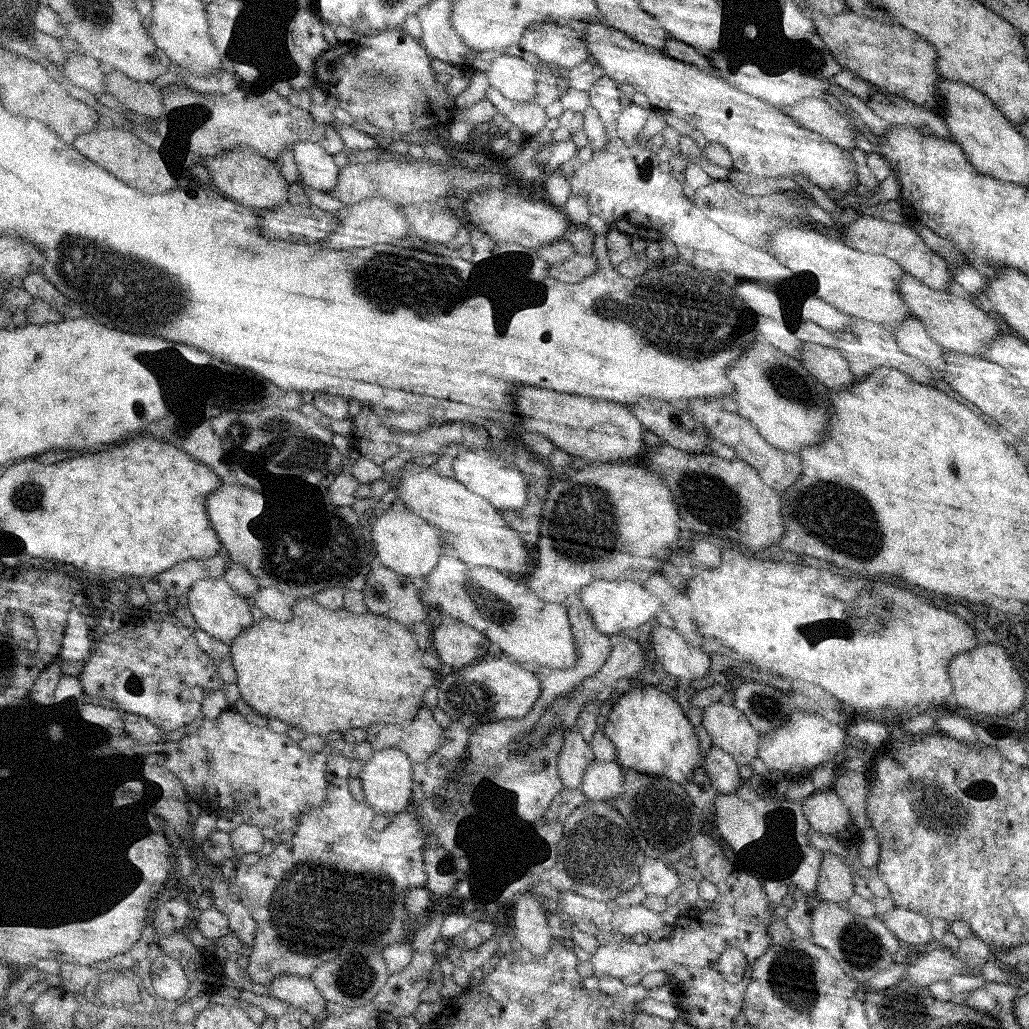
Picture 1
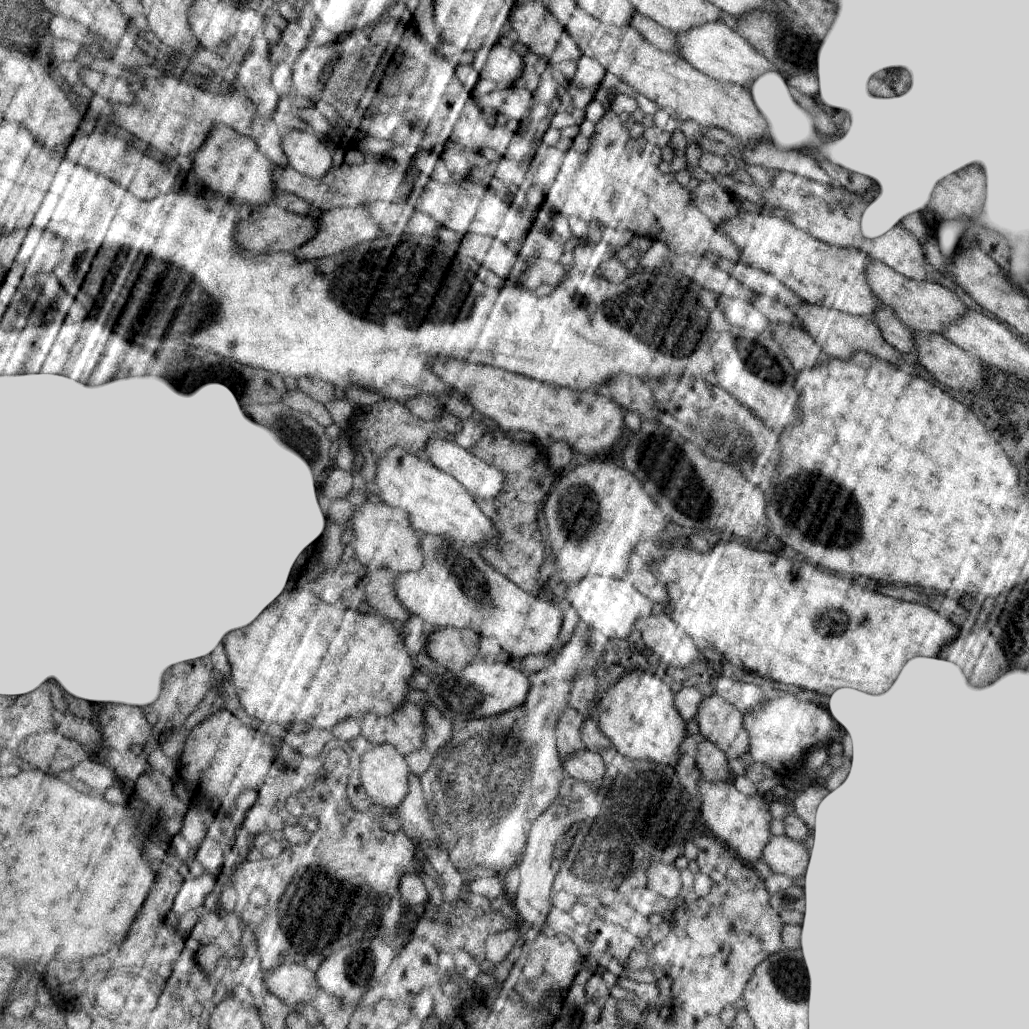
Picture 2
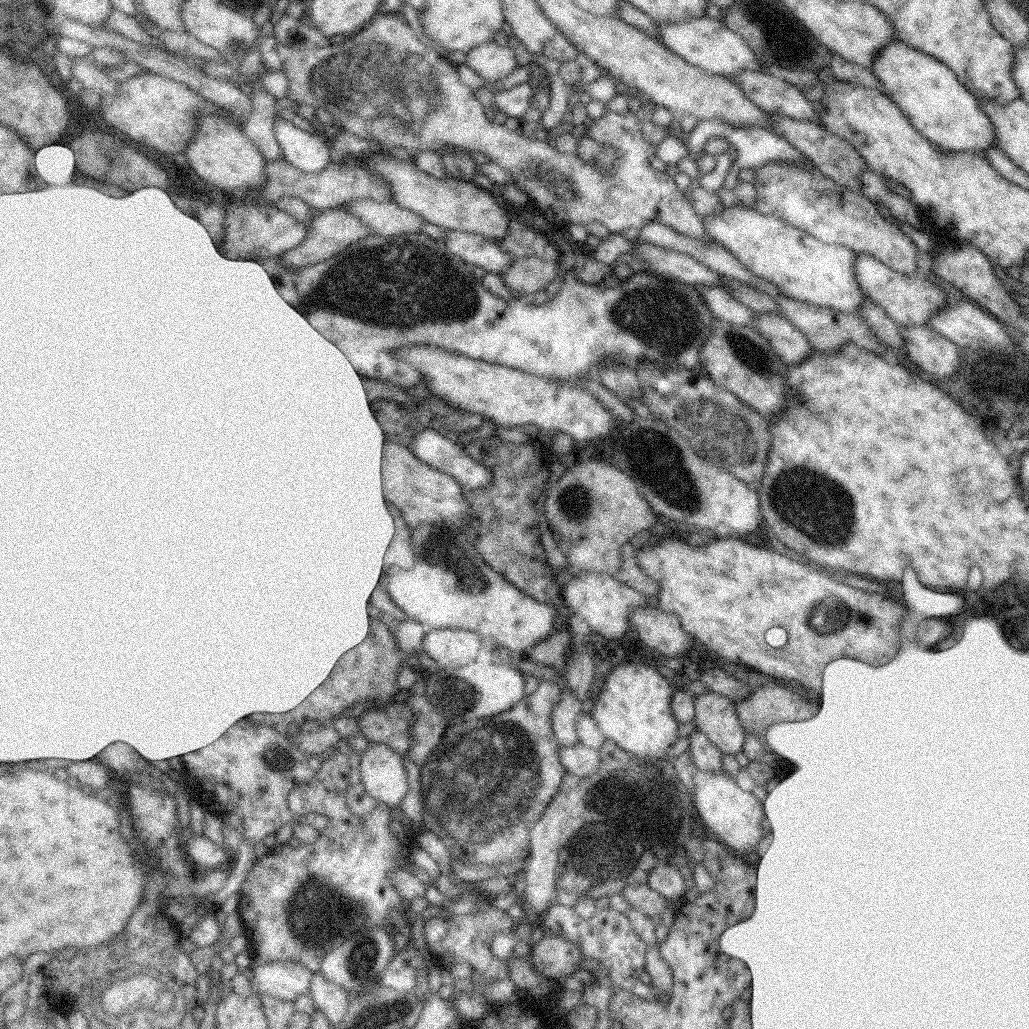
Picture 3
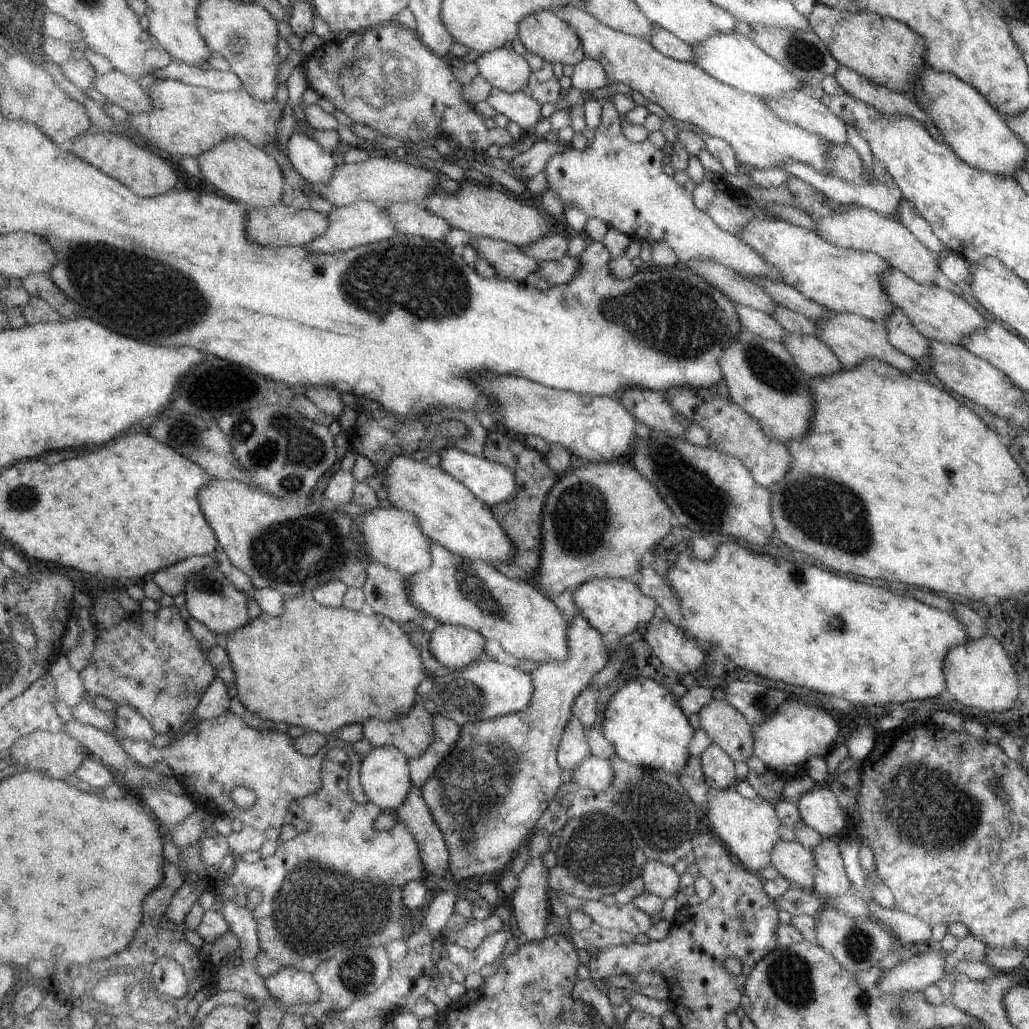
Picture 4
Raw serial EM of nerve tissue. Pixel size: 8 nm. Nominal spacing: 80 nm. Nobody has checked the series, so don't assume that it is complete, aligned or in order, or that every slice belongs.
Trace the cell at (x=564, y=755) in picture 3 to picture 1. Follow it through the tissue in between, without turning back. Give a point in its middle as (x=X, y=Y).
(x=604, y=781)

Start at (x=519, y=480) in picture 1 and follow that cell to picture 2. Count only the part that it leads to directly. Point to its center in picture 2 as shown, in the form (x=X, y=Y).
(x=483, y=480)

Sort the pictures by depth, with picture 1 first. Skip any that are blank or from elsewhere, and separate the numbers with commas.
1, 4, 2, 3

